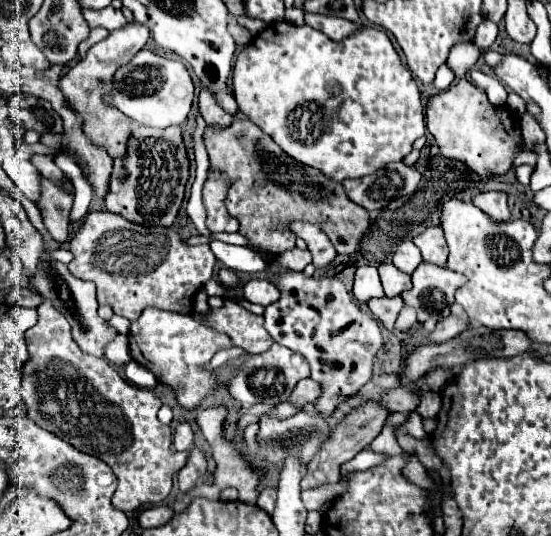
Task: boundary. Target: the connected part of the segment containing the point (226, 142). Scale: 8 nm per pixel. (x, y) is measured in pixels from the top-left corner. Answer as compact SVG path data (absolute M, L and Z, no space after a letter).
M235 118L233 124L225 130L213 130L207 128L205 130L205 146L209 152L209 160L211 160L211 168L213 170L221 170L225 172L233 182L229 194L227 194L227 210L233 218L239 220L241 224L241 234L253 244L259 246L263 250L269 250L271 254L281 254L285 250L295 248L295 234L287 228L291 222L311 222L317 224L333 242L337 254L353 254L359 246L359 240L363 236L363 232L369 226L369 212L361 206L357 206L355 202L351 202L343 190L341 184L337 184L335 180L329 180L327 176L323 176L319 170L309 168L299 164L297 160L293 160L291 156L287 156L275 142L271 136L267 136L259 126L255 126L251 120L243 120L243 118Z

